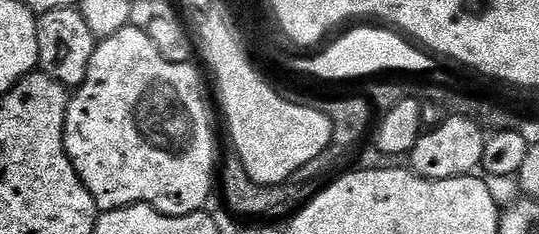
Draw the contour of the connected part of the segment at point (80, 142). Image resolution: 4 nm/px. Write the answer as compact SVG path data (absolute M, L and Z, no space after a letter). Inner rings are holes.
M125 26L115 36L103 38L98 41L95 52L85 70L85 81L72 91L69 107L65 113L65 151L75 168L75 172L83 180L87 192L95 200L98 211L118 210L125 206L125 198L138 198L143 206L154 206L161 214L167 216L187 216L196 214L209 198L209 193L215 190L215 162L213 157L217 154L217 142L213 139L213 122L209 119L209 106L205 103L205 86L201 83L201 74L196 65L184 62L175 64L167 60L155 48L148 30L140 30L134 26Z

